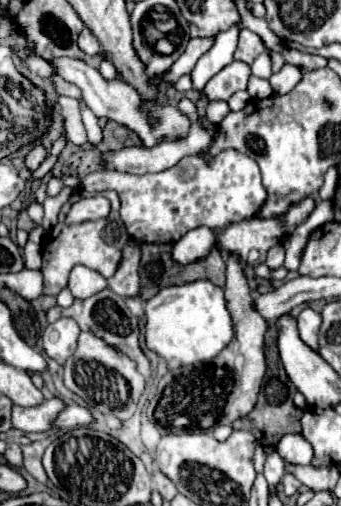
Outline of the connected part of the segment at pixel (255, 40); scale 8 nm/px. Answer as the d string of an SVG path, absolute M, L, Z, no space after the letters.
M242 28L240 30L240 42L238 42L238 50L234 52L234 58L236 60L242 60L242 62L248 62L252 64L252 60L262 54L266 50L262 38L254 32L250 32L248 28Z

